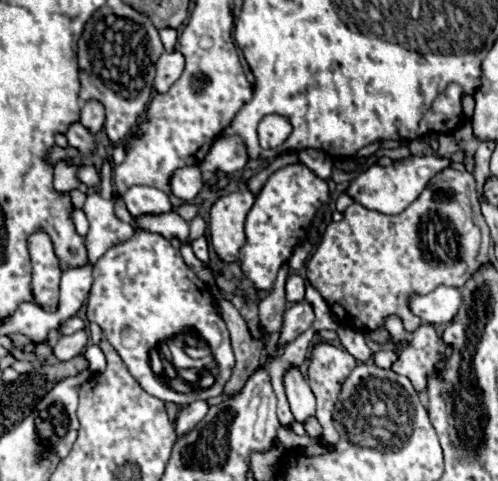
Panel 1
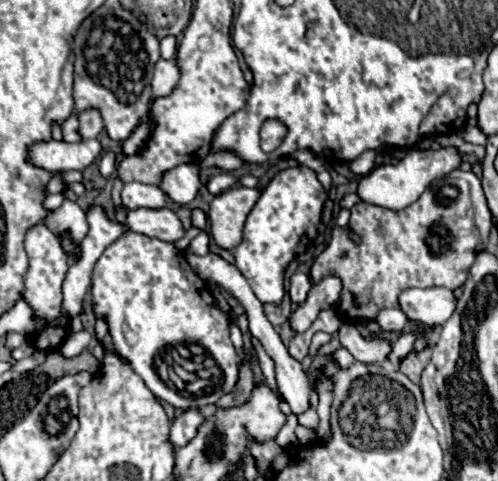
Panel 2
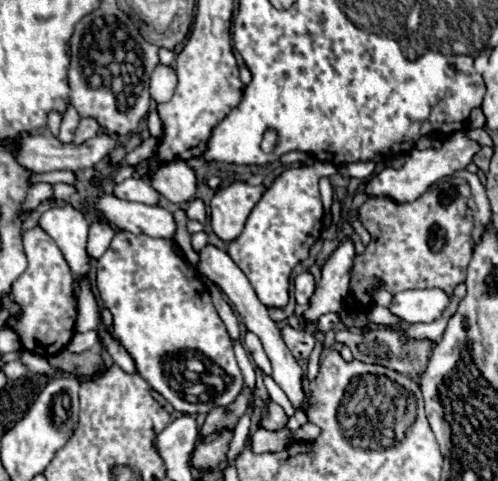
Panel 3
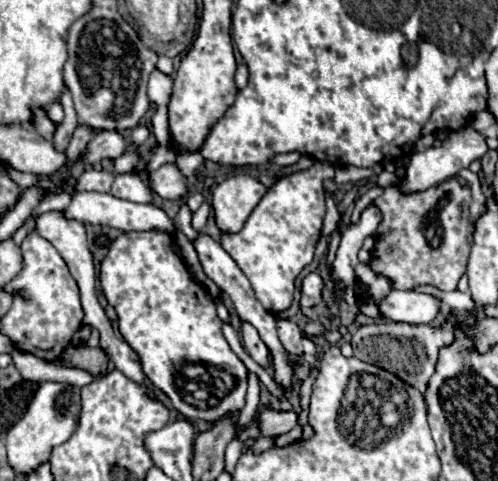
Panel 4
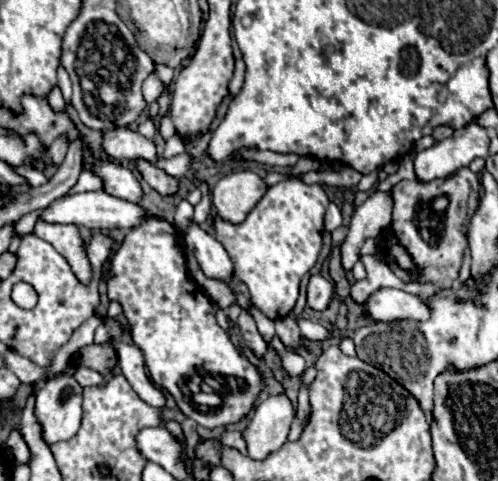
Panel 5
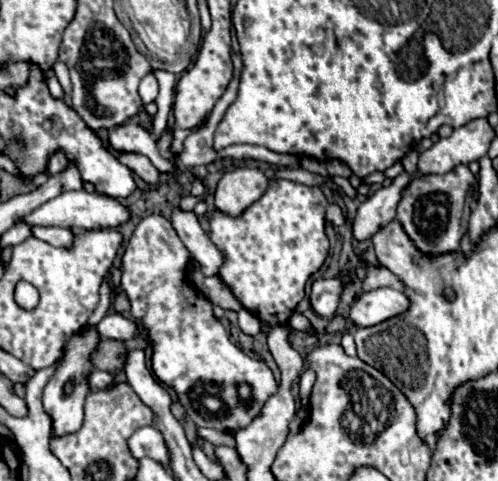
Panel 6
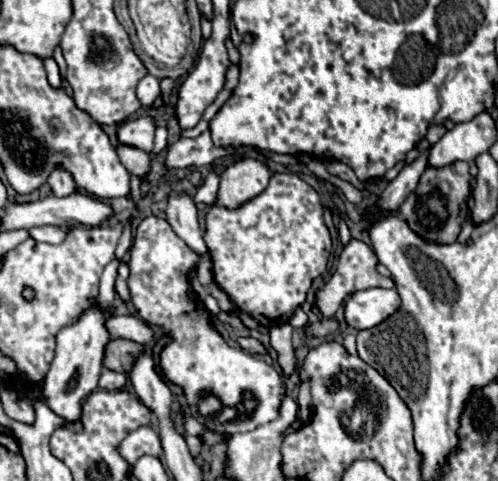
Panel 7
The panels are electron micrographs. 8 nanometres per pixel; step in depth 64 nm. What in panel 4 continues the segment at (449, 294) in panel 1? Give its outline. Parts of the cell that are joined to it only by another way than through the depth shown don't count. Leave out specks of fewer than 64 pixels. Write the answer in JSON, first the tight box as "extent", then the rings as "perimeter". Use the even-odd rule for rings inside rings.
{"extent":[378,288,440,324],"perimeter":[[[392,288],[390,294],[378,302],[378,312],[392,322],[426,324],[438,316],[440,306],[440,300],[434,296]]]}

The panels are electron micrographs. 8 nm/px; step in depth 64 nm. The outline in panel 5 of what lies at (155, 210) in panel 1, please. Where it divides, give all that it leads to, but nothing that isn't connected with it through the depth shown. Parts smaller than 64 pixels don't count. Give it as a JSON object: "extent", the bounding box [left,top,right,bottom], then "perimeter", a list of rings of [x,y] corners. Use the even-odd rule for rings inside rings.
{"extent":[84,142,142,202],"perimeter":[[[84,142],[84,164],[90,164],[90,170],[102,178],[104,192],[110,196],[128,200],[128,202],[138,202],[142,198],[142,186],[134,178],[130,168],[124,168],[118,162],[112,160],[102,160],[94,156],[92,148],[86,146]]]}

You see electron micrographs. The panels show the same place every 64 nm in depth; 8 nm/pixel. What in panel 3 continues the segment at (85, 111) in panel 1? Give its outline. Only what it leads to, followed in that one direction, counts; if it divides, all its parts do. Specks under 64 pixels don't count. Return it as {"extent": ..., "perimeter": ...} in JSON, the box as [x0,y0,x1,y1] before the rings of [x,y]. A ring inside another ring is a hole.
{"extent":[72,118,100,146],"perimeter":[[[82,118],[82,120],[80,120],[80,126],[78,126],[76,132],[74,132],[74,142],[72,142],[72,144],[80,146],[80,144],[84,144],[86,140],[90,140],[92,136],[96,136],[98,132],[100,132],[100,126],[98,126],[96,120],[92,120],[92,118]]]}

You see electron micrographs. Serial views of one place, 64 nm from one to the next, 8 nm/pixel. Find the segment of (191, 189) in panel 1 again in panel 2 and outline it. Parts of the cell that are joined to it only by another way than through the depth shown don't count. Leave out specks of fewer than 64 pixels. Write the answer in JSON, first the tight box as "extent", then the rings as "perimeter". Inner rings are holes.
{"extent":[160,164,200,206],"perimeter":[[[180,164],[176,168],[170,168],[168,172],[164,172],[160,182],[160,190],[182,206],[194,200],[198,188],[200,188],[198,164]]]}

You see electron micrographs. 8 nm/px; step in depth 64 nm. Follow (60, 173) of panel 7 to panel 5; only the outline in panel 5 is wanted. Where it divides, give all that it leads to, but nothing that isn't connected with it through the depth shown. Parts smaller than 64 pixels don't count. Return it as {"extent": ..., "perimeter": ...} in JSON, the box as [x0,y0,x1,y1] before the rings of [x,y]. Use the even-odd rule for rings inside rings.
{"extent":[48,136,68,166],"perimeter":[[[62,136],[56,138],[56,142],[54,142],[54,144],[50,146],[50,150],[48,150],[48,154],[50,154],[54,166],[60,166],[60,164],[64,162],[66,150],[68,150],[68,142],[66,142],[66,138],[62,138]]]}

